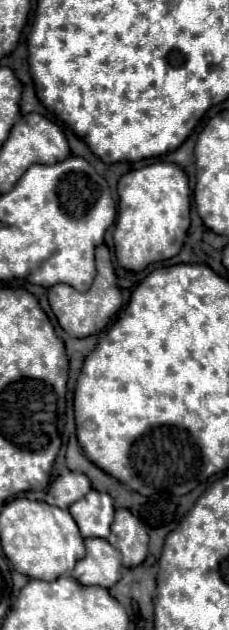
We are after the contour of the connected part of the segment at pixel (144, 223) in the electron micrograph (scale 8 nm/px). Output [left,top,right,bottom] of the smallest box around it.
[115,163,191,271]

